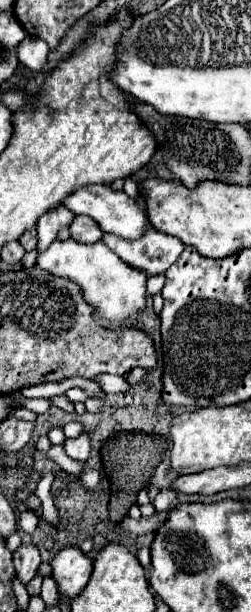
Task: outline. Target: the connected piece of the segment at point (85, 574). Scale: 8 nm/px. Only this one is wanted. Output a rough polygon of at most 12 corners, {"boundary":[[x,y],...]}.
{"boundary":[[65,546],[51,562],[59,596],[77,596],[91,558]]}

